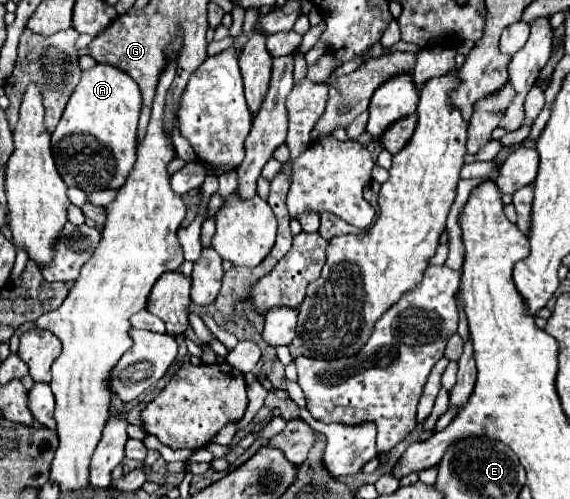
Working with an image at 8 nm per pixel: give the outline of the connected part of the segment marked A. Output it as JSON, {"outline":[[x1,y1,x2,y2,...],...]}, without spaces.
{"outline":[[95,65,81,73,81,81,69,97,65,113,51,135,57,171,69,187,91,193,99,189,119,189,125,183,135,163,141,103,139,85,117,67]]}

